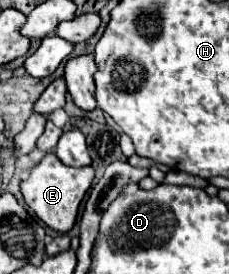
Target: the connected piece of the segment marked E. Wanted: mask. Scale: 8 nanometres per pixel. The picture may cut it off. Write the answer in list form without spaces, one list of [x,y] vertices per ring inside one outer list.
[[[47,153],[39,165],[31,171],[29,179],[21,181],[21,193],[25,203],[35,211],[35,215],[47,223],[51,229],[59,233],[67,233],[77,217],[79,205],[91,187],[93,181],[93,167],[67,167],[65,163],[59,163],[59,157],[55,153]]]

